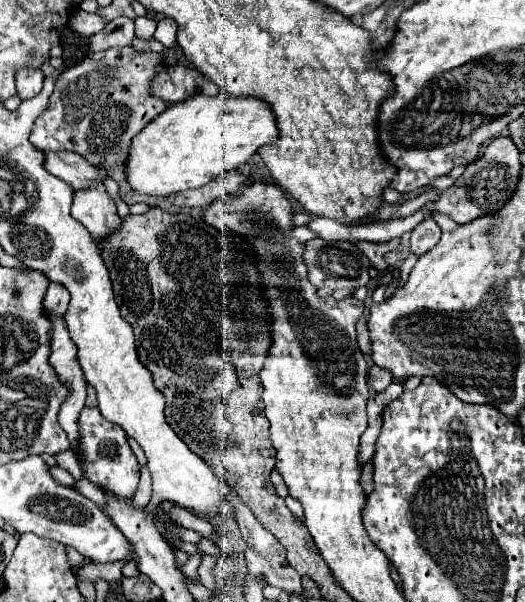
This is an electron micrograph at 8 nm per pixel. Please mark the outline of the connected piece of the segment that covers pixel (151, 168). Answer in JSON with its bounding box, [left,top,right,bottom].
[126,94,280,196]

